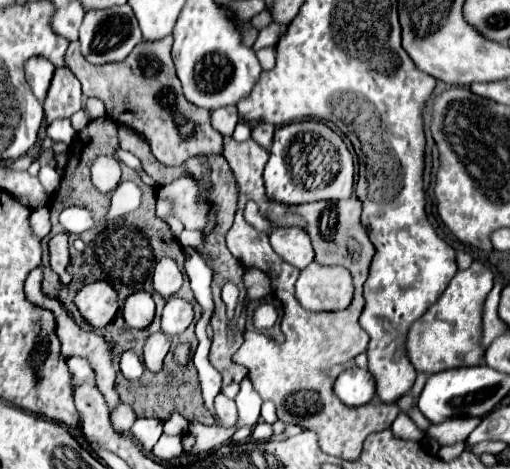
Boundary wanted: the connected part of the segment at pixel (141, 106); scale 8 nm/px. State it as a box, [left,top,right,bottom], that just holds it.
[66,36,222,166]

